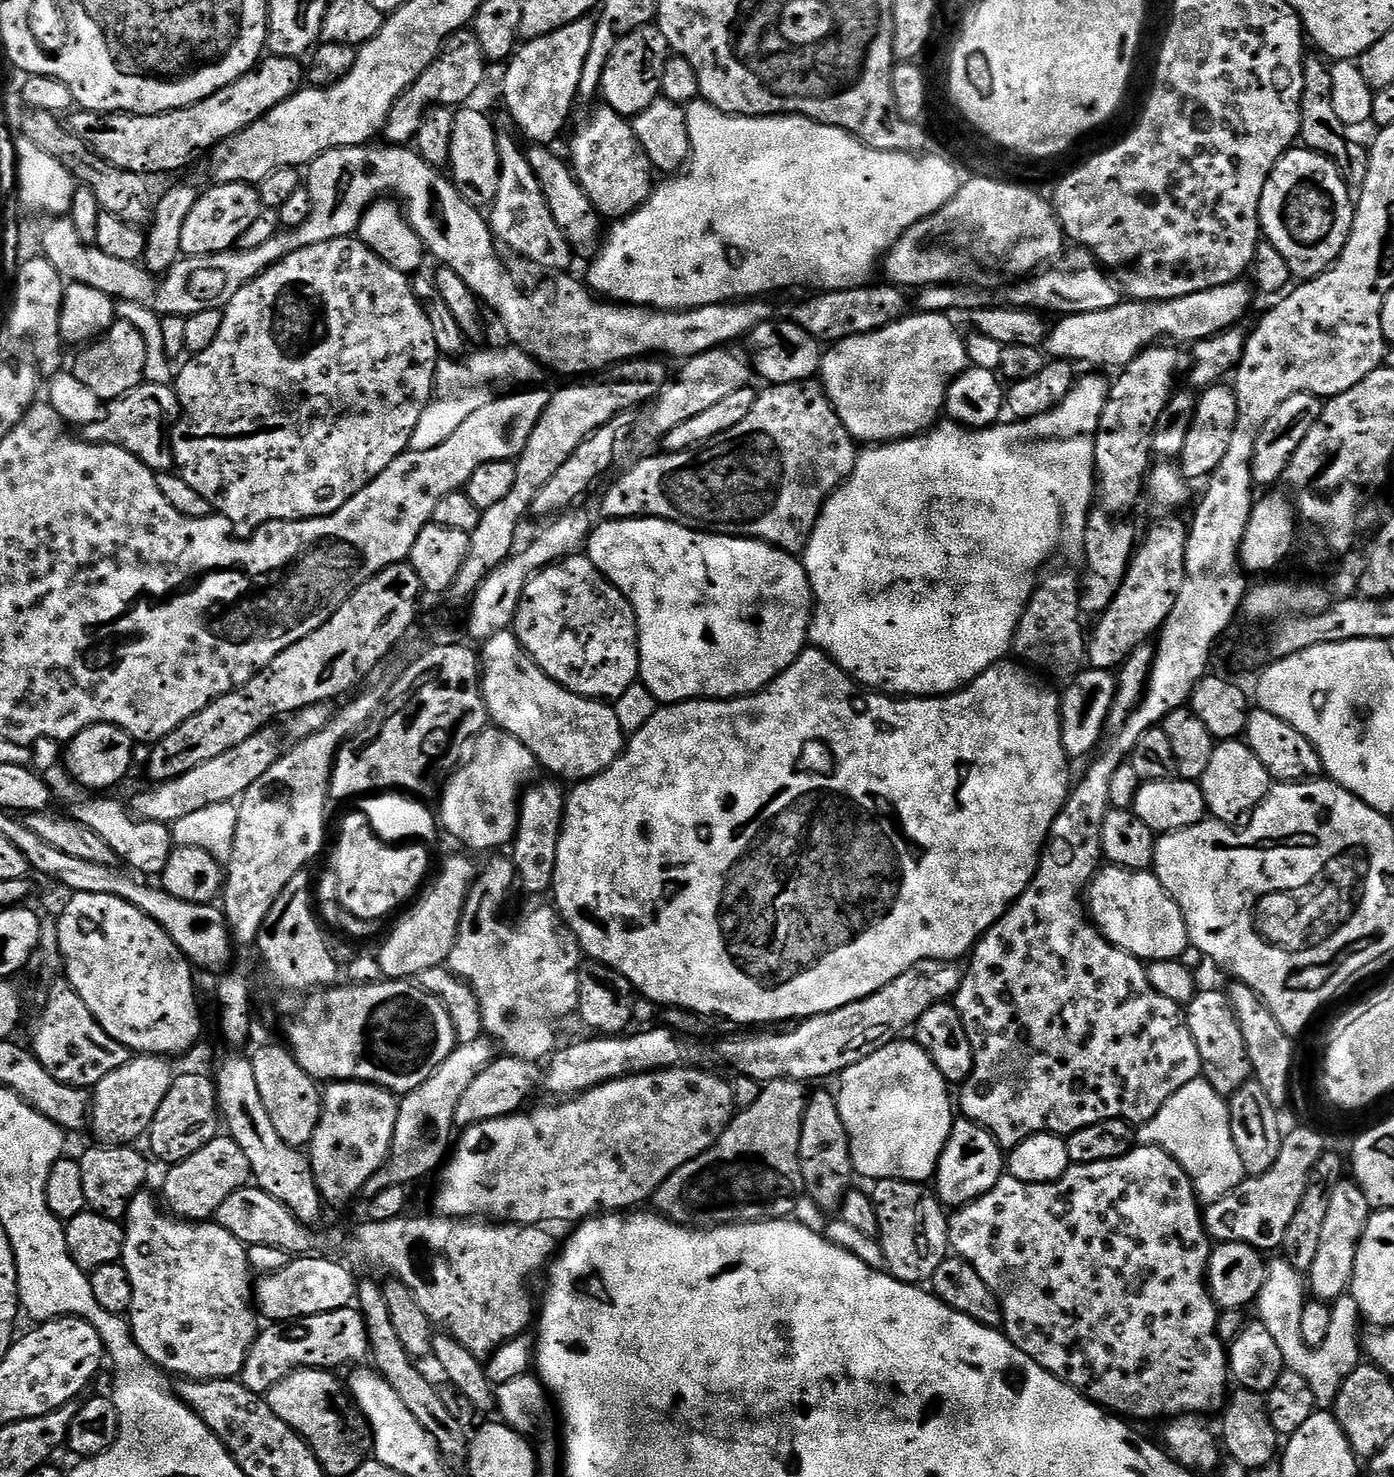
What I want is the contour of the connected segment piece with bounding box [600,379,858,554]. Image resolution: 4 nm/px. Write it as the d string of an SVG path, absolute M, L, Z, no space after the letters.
M815 379L800 380L796 384L773 384L765 389L757 395L754 406L750 406L746 419L723 438L697 452L649 454L635 461L629 472L622 473L605 490L600 500L603 515L609 520L672 520L676 524L695 526L702 532L746 536L749 540L764 540L783 552L803 553L824 503L854 470L858 444L828 401L823 383Z

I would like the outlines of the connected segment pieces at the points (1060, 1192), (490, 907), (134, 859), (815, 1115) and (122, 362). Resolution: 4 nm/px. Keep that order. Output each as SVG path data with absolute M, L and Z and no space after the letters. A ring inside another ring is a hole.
M1137 1146L1131 1152L1127 1152L1122 1158L1114 1158L1110 1162L1094 1162L1093 1164L1072 1164L1068 1171L1064 1173L1061 1180L1055 1180L1049 1184L1027 1184L1018 1178L1010 1175L1003 1175L1000 1181L994 1186L994 1190L990 1190L982 1198L978 1198L973 1204L965 1204L964 1207L955 1209L948 1218L948 1242L951 1251L957 1256L961 1256L966 1262L970 1262L970 1266L974 1266L974 1270L978 1270L978 1278L982 1278L982 1282L986 1282L986 1286L990 1286L990 1290L1000 1300L1000 1310L1002 1313L1002 1331L1008 1337L1014 1346L1018 1346L1018 1350L1022 1350L1022 1354L1026 1354L1030 1358L1034 1358L1034 1362L1038 1362L1038 1366L1045 1368L1050 1374L1057 1376L1062 1382L1066 1382L1074 1390L1078 1390L1087 1400L1100 1405L1101 1408L1121 1417L1136 1420L1164 1420L1175 1418L1177 1416L1200 1416L1204 1412L1219 1413L1223 1409L1229 1395L1230 1373L1228 1371L1228 1350L1225 1341L1220 1339L1218 1334L1218 1318L1220 1312L1216 1307L1216 1303L1212 1300L1212 1296L1208 1293L1208 1259L1214 1247L1214 1241L1209 1236L1208 1231L1204 1229L1204 1213L1202 1211L1202 1201L1196 1195L1196 1188L1192 1185L1191 1178L1186 1174L1186 1170L1178 1161L1167 1152L1164 1148L1155 1146Z
M504 854L493 855L493 860L485 868L479 869L472 882L446 967L455 976L461 976L476 991L485 1033L496 1041L507 1055L540 1062L543 1061L543 1056L551 1057L557 1051L556 1023L579 1009L582 949L578 938L569 930L555 907L548 905L547 908L540 904L537 908L522 913L517 920L507 920L500 916L512 887L515 889L518 884L516 865L507 855L500 855Z
M84 798L80 803L77 803L71 809L70 816L98 834L99 838L102 838L106 845L114 850L114 854L119 856L124 864L125 862L129 864L127 867L133 873L144 878L159 877L160 873L166 870L166 862L170 862L170 854L174 847L173 829L166 824L137 818L125 805L124 809L116 800L92 799L96 800Z
M812 1092L802 1120L802 1138L800 1139L800 1165L804 1179L804 1191L807 1199L812 1199L820 1208L839 1209L847 1192L853 1191L854 1169L850 1142L842 1114L836 1105L835 1095L828 1092Z
M117 319L103 336L96 337L77 352L80 353L76 356L76 365L71 365L71 372L78 382L83 382L102 401L122 398L139 384L145 383L146 343L143 342L142 334L126 320Z

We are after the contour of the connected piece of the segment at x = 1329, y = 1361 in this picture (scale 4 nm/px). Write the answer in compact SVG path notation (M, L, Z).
M1283 1258L1274 1259L1268 1265L1266 1283L1258 1298L1254 1301L1254 1308L1260 1311L1259 1323L1270 1330L1278 1350L1282 1350L1285 1369L1294 1374L1302 1374L1306 1378L1310 1390L1314 1390L1314 1398L1321 1409L1328 1410L1335 1405L1338 1390L1342 1390L1342 1382L1356 1369L1362 1360L1362 1317L1358 1310L1358 1302L1354 1302L1351 1294L1340 1296L1331 1305L1332 1321L1330 1334L1326 1334L1326 1342L1322 1346L1311 1348L1306 1346L1302 1338L1302 1310L1306 1303L1306 1280L1297 1268L1290 1266L1290 1262Z

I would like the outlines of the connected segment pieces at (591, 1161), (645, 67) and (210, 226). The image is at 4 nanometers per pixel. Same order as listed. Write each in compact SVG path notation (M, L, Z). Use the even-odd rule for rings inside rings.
M681 1066L679 1068L661 1068L654 1072L637 1072L634 1076L623 1076L620 1080L611 1080L600 1084L589 1092L579 1093L563 1102L552 1102L549 1108L536 1108L533 1112L521 1110L513 1116L502 1118L490 1118L486 1122L471 1124L463 1129L439 1173L440 1185L436 1188L435 1211L442 1216L453 1218L491 1218L496 1222L507 1221L509 1224L534 1224L537 1226L551 1225L551 1220L572 1220L571 1222L583 1222L594 1216L615 1214L625 1210L635 1209L644 1199L655 1197L656 1192L686 1162L701 1156L706 1150L714 1146L716 1139L724 1133L726 1126L734 1115L736 1103L732 1093L731 1083L727 1079L715 1076L712 1072L703 1072L700 1066Z
M655 23L626 34L626 38L622 38L618 46L614 46L614 54L610 54L606 70L602 70L600 96L603 103L625 118L637 116L642 110L646 110L646 106L650 106L660 96L662 66L666 66L669 55L666 34L662 34Z
M216 184L212 189L201 191L198 202L186 217L186 226L182 226L182 253L184 256L205 256L215 252L226 252L237 247L240 237L258 218L262 209L260 193L251 184Z

